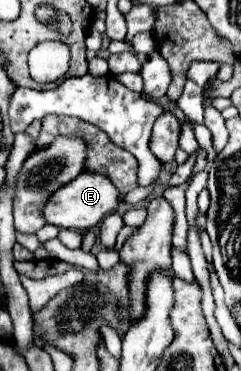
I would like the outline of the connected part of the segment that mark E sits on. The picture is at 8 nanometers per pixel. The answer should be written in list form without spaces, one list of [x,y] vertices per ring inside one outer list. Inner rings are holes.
[[[82,172],[80,176],[76,176],[76,180],[64,184],[64,188],[58,188],[48,202],[42,208],[42,216],[46,220],[46,224],[58,226],[58,228],[68,228],[68,230],[90,230],[96,224],[100,224],[100,220],[114,212],[118,208],[118,190],[114,188],[114,184],[108,180],[108,176],[102,174],[90,174],[90,172]]]

